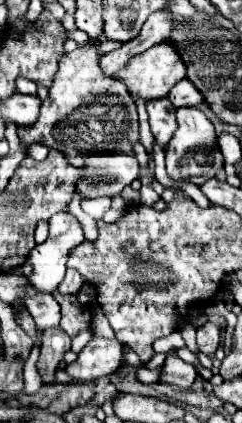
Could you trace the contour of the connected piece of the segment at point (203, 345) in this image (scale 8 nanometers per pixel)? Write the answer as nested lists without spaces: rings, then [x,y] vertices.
[[[206,322],[204,326],[198,328],[198,350],[200,350],[200,352],[204,352],[204,354],[208,354],[208,356],[214,356],[218,344],[220,344],[218,324]]]

